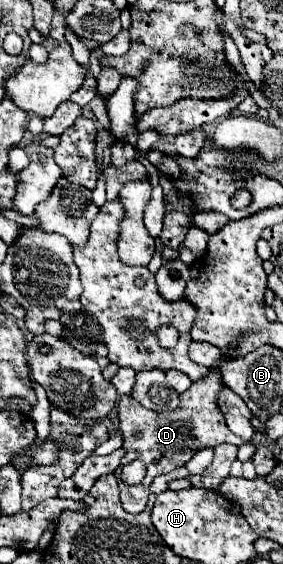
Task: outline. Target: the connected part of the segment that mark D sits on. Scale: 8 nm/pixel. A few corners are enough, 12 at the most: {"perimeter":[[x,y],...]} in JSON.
{"perimeter":[[233,341],[175,411],[155,413],[131,397],[119,401],[127,449],[147,479],[185,465],[201,447],[245,443],[219,409],[221,363]]}

